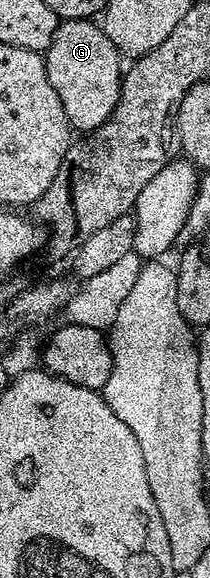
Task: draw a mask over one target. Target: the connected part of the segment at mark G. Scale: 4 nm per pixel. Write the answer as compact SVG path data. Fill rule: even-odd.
M92 18L58 22L55 37L51 37L51 45L43 52L47 81L51 81L59 101L63 101L70 128L81 131L77 133L88 133L107 122L121 92L123 56L107 37L104 26L96 27L93 22Z

